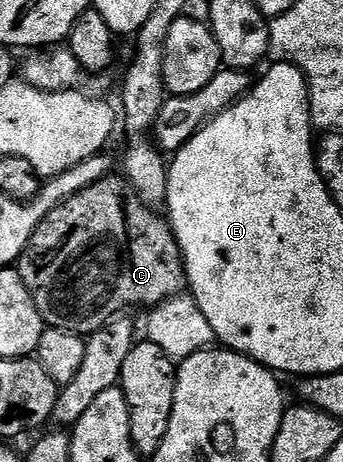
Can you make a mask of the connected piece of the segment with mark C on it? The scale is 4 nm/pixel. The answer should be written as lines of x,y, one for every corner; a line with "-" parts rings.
109,176
98,180
98,184
90,184
90,188
70,196
41,220
34,236
28,242
28,247
24,249
23,254
20,256
18,269
22,280
26,280
26,288
30,288
30,292
34,296
34,304
38,304
38,312
42,316
45,327
87,336
95,330
101,330
113,318
128,312
131,306
155,308
161,302
168,302
171,298
179,298
185,293
188,276
184,272
184,257
180,255
180,246
176,243
176,237
167,217
160,215
159,218
156,214
159,213
153,207
146,206
141,202
140,197
134,192
134,188
129,186
123,177

